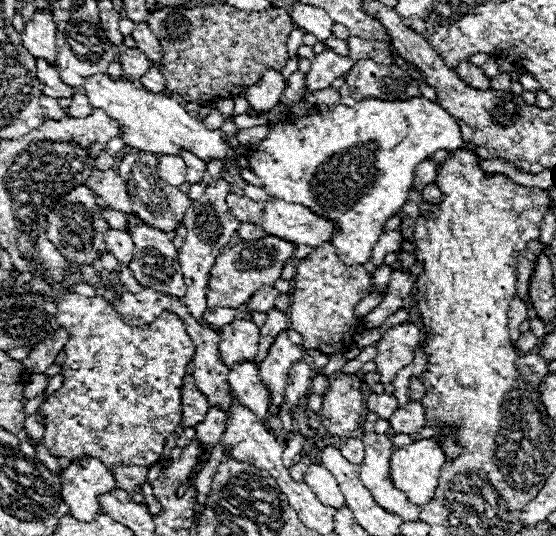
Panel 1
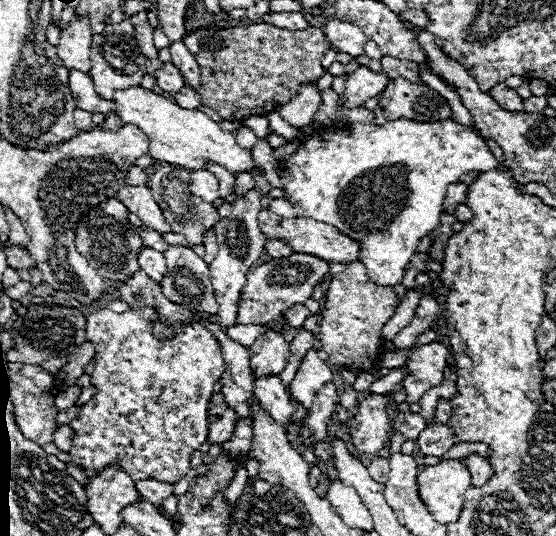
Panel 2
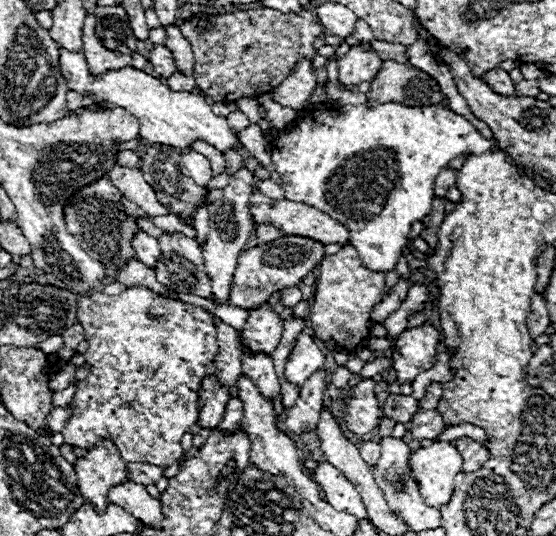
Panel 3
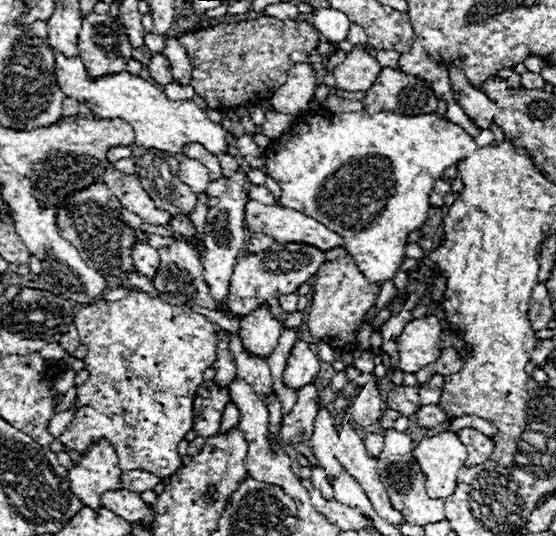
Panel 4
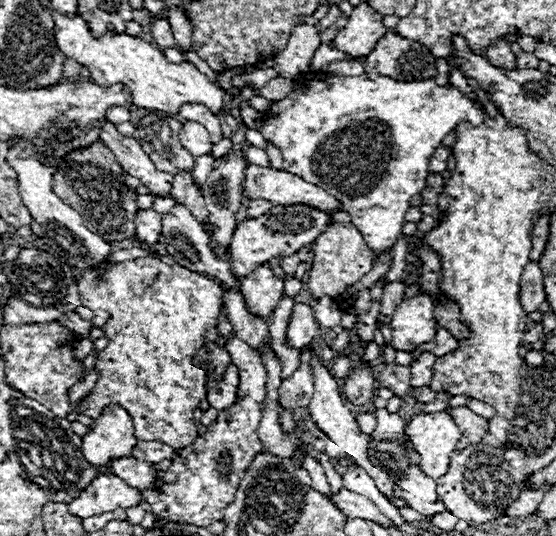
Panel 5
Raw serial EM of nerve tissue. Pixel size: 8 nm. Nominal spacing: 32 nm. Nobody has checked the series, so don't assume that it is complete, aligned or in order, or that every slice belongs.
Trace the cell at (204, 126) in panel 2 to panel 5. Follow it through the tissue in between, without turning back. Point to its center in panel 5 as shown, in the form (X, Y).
(114, 59)

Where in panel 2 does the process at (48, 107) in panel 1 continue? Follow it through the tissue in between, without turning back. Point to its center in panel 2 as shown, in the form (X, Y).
(83, 118)

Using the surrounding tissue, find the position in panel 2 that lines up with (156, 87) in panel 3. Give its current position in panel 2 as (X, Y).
(164, 104)

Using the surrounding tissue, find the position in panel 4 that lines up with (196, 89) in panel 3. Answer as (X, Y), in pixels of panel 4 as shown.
(192, 97)

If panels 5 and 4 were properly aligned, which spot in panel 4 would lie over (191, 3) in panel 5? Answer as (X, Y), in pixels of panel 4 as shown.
(190, 40)

